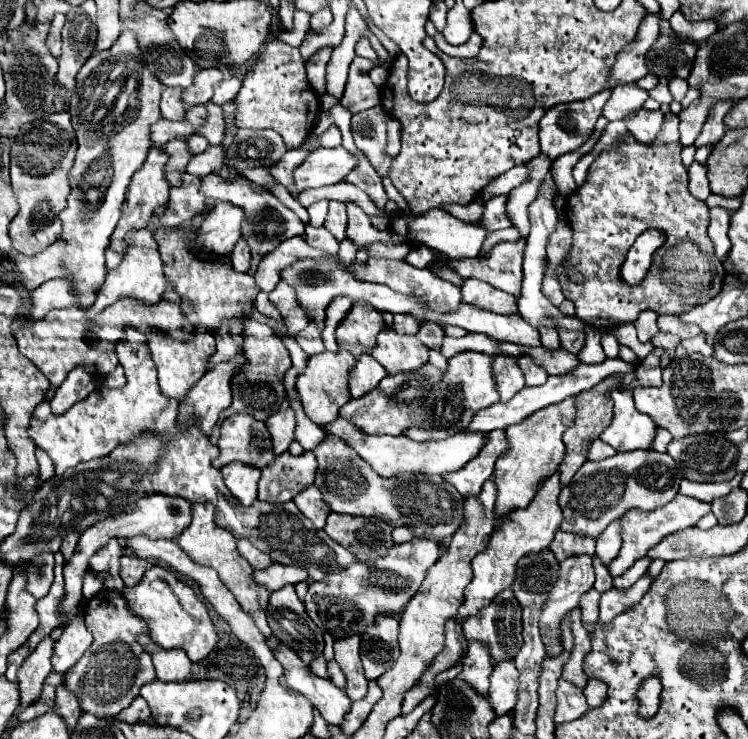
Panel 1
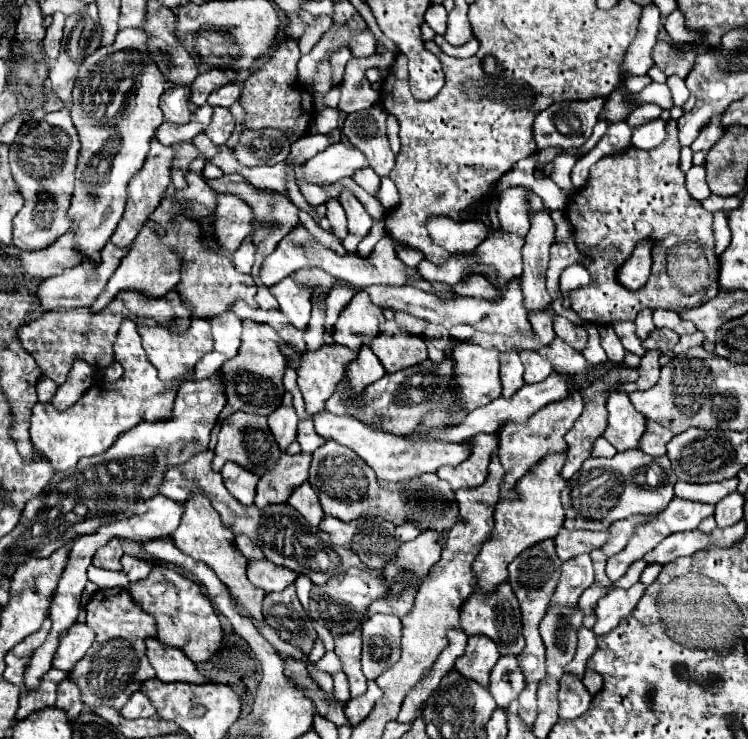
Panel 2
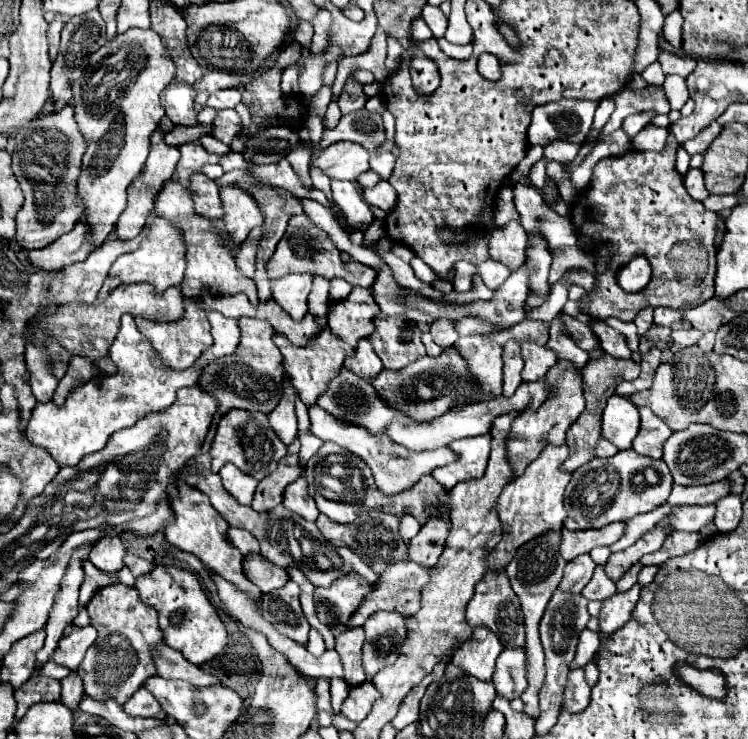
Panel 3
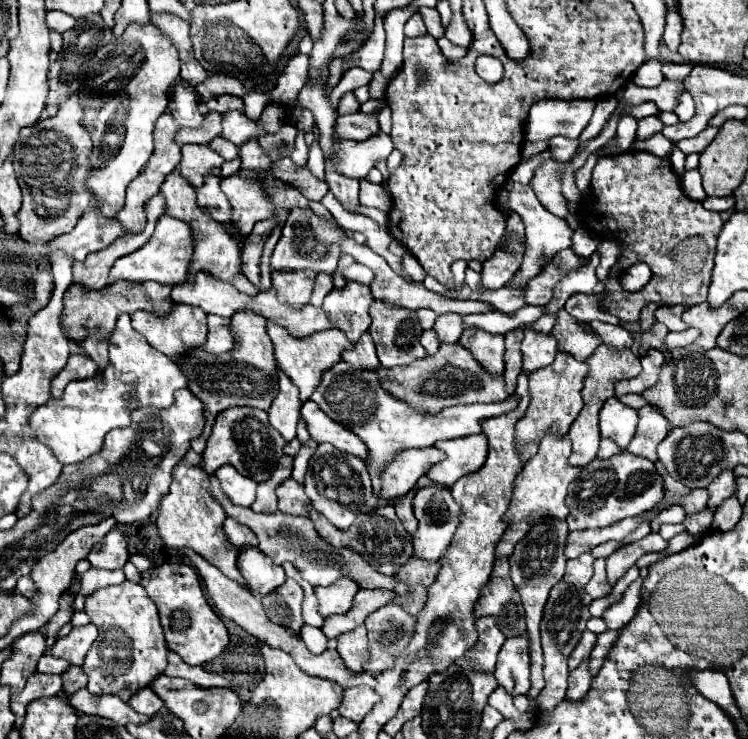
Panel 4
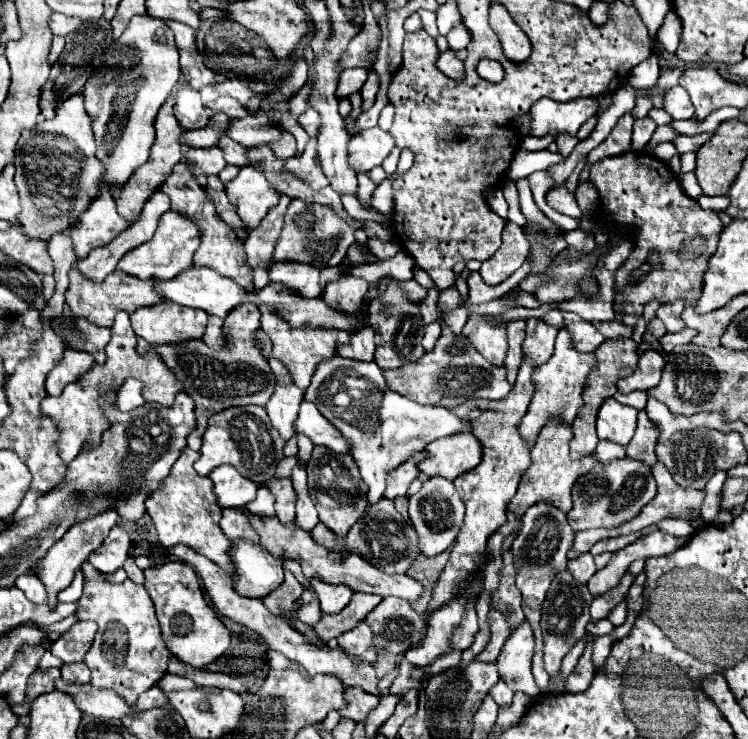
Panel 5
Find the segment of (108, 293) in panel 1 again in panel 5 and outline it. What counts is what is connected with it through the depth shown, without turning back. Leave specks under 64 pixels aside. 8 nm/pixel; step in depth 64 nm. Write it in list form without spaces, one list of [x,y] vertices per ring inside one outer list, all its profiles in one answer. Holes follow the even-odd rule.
[[[166,212],[160,218],[160,224],[156,228],[156,234],[152,240],[142,244],[140,248],[134,248],[132,252],[124,254],[118,262],[116,270],[136,276],[140,280],[172,280],[180,272],[192,266],[192,256],[200,244],[200,232],[196,232],[196,224],[192,220],[186,220],[186,216],[176,216],[176,212]]]

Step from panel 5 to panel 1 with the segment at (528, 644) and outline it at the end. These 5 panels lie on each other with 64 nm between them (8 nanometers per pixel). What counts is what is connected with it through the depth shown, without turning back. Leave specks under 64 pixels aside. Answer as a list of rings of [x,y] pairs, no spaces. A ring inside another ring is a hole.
[[[500,662],[494,666],[490,676],[490,696],[488,702],[496,716],[510,714],[516,704],[518,692],[518,672],[512,662]]]

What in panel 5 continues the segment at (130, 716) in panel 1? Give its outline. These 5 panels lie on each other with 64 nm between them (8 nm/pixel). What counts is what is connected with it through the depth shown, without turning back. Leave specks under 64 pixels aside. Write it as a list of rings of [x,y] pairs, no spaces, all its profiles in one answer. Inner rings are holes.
[[[152,686],[148,692],[140,694],[138,700],[136,700],[136,708],[138,710],[150,710],[150,708],[160,708],[160,706],[166,706],[168,700],[164,696],[164,692],[160,692],[160,688]]]

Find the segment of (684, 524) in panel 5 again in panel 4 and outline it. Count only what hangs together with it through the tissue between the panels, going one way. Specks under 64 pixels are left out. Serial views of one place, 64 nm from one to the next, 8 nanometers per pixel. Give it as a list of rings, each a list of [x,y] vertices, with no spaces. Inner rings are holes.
[[[696,488],[696,490],[690,490],[688,494],[680,496],[678,506],[682,506],[686,514],[700,512],[700,510],[704,510],[704,508],[706,508],[708,498],[710,498],[710,494],[708,494],[708,490],[706,490],[706,488]],[[663,524],[660,527],[659,534],[665,539],[669,540],[673,538],[676,534],[686,531],[684,524]]]

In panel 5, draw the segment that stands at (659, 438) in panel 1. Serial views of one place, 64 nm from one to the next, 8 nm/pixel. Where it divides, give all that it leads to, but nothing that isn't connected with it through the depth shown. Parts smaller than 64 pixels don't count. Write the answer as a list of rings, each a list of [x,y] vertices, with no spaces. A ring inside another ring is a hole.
[[[640,410],[638,412],[638,428],[636,428],[634,438],[626,446],[626,456],[646,462],[648,466],[654,466],[656,464],[654,446],[656,446],[658,438],[660,438],[660,428],[648,418],[648,414],[644,410]]]

